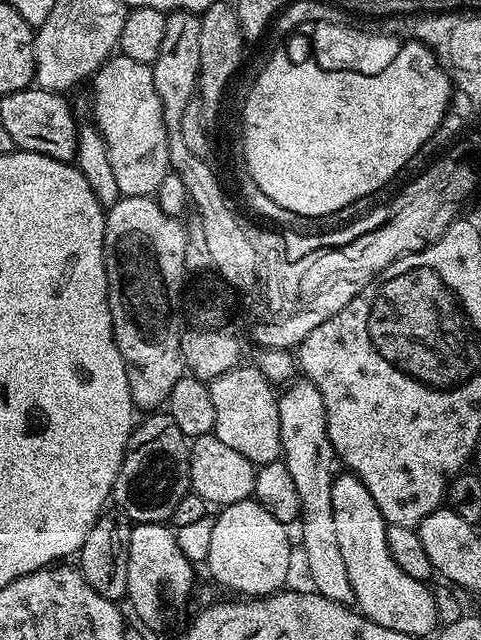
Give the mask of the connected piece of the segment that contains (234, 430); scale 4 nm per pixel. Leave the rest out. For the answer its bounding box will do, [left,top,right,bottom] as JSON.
[209,362,282,466]

